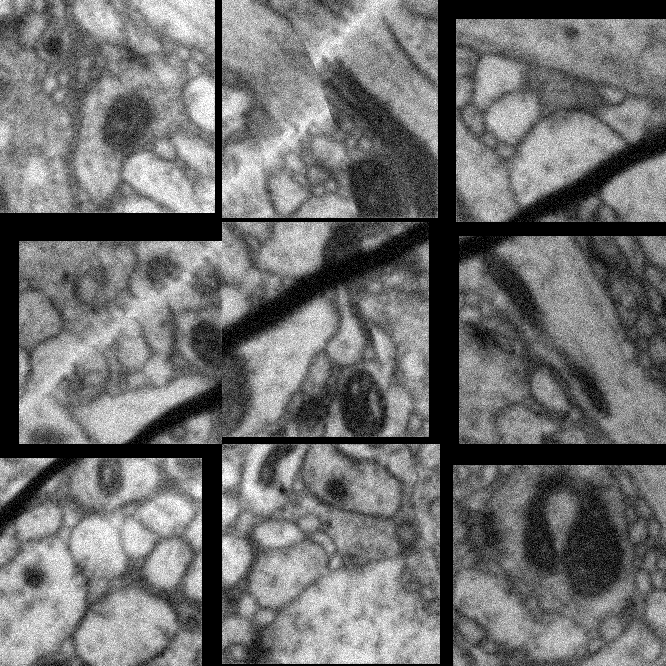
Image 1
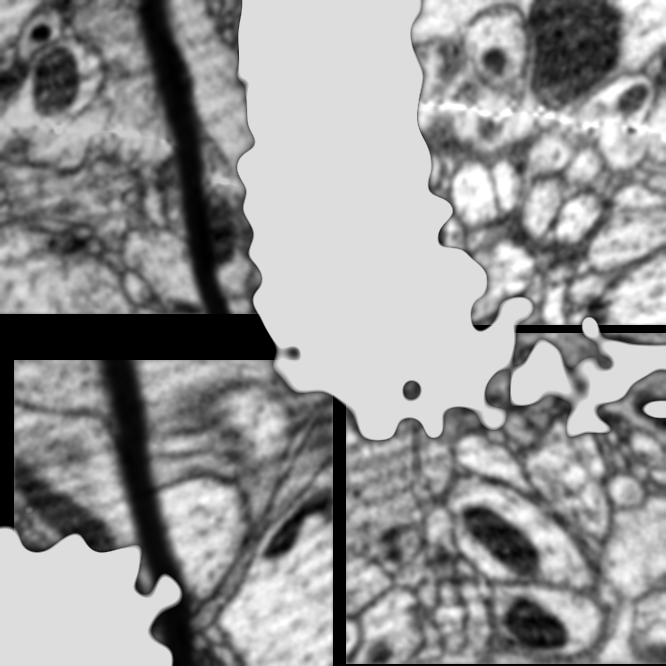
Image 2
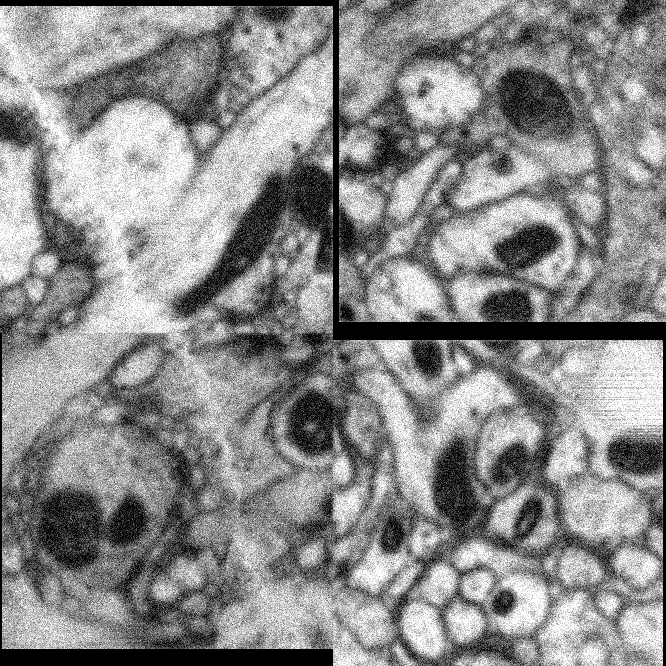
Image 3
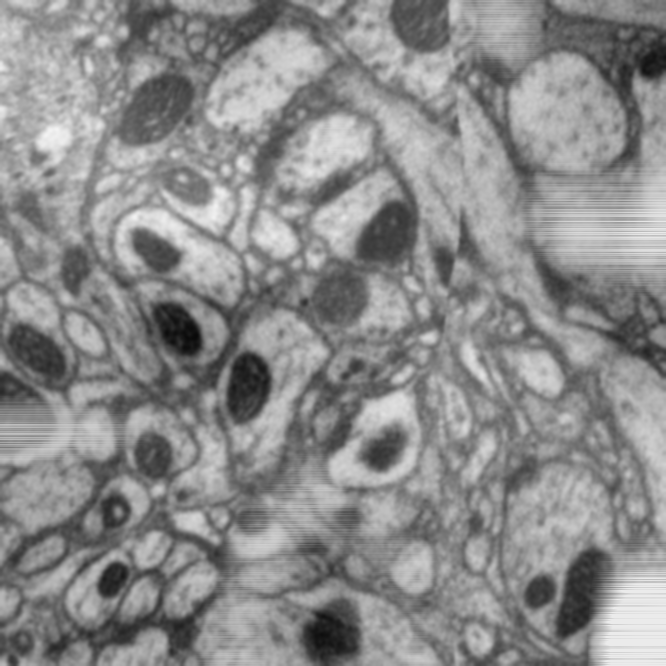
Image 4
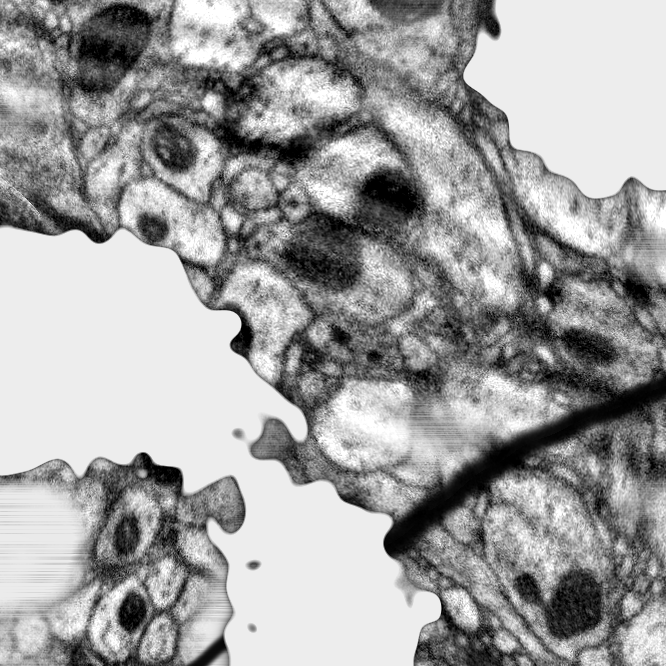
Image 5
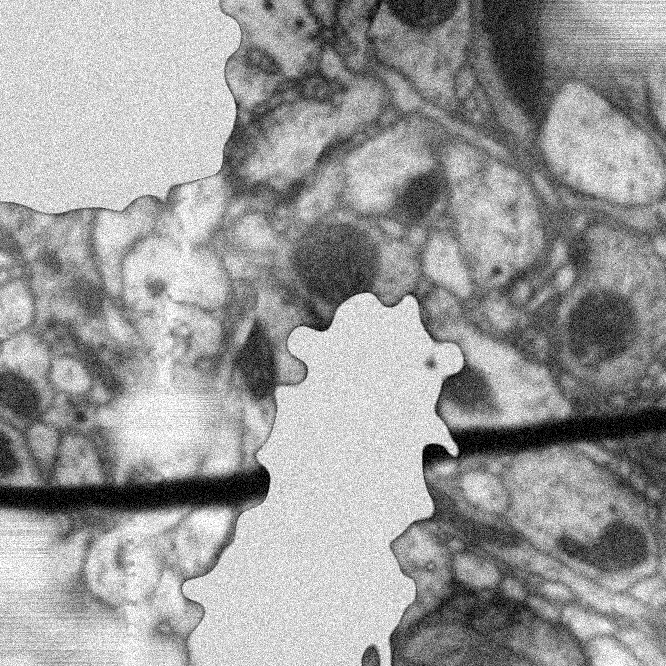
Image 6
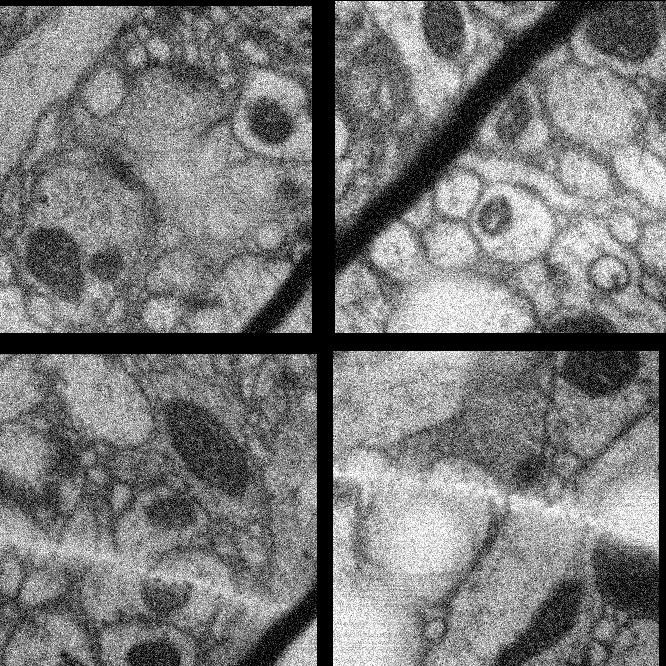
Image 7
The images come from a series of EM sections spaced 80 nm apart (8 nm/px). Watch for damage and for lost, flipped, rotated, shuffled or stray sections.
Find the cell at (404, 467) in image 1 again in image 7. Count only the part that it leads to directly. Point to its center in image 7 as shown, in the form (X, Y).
(219, 149)

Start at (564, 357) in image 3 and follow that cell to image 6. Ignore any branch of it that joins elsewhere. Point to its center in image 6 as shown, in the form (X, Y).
(71, 376)

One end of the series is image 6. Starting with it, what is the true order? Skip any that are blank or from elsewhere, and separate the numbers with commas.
6, 5, 4, 7, 3, 1, 2

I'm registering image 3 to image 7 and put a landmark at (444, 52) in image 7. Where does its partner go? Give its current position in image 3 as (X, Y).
(434, 387)

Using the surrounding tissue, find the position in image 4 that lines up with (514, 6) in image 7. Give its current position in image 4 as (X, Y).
(177, 349)

